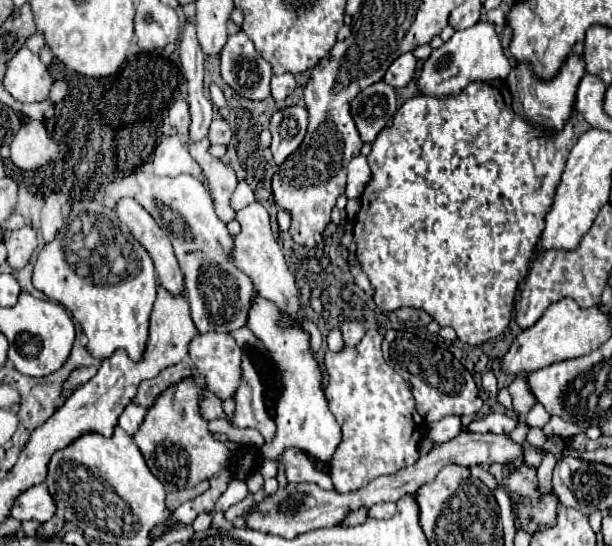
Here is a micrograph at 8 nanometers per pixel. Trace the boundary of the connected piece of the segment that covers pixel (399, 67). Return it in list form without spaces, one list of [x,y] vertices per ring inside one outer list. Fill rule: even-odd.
[[[413,53],[401,55],[391,67],[387,69],[383,81],[391,87],[407,87],[417,75],[417,57]]]

